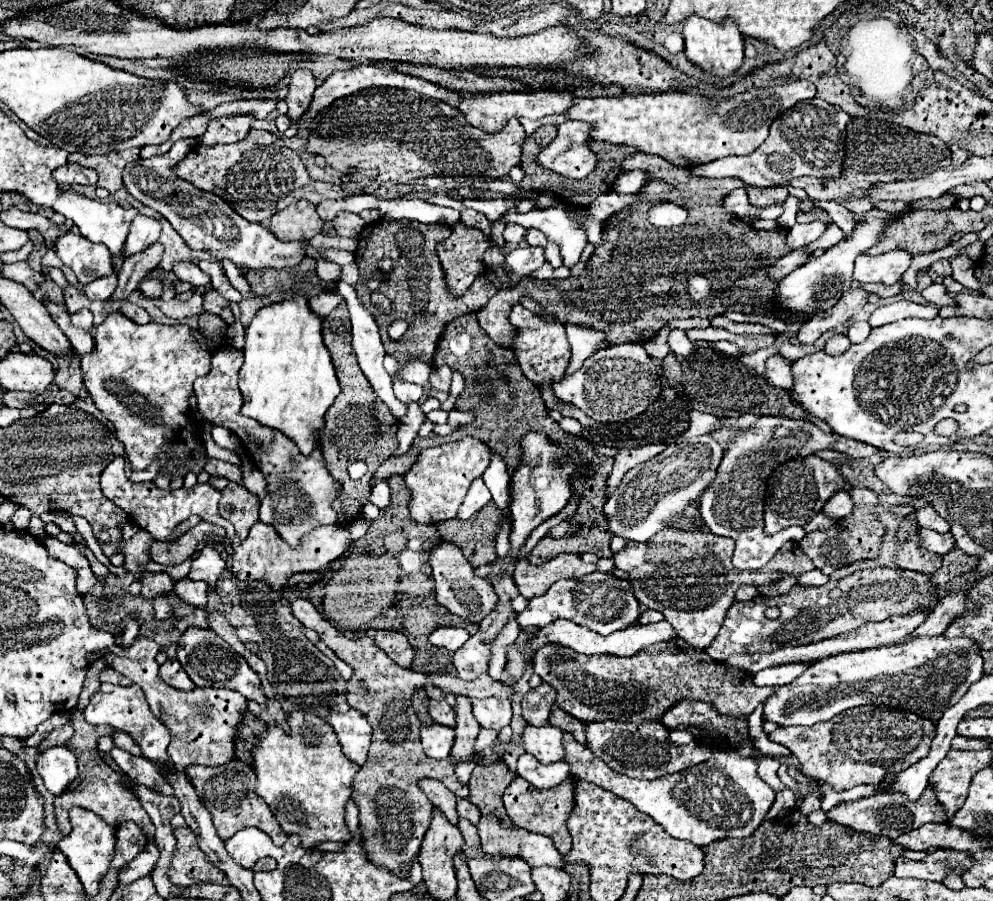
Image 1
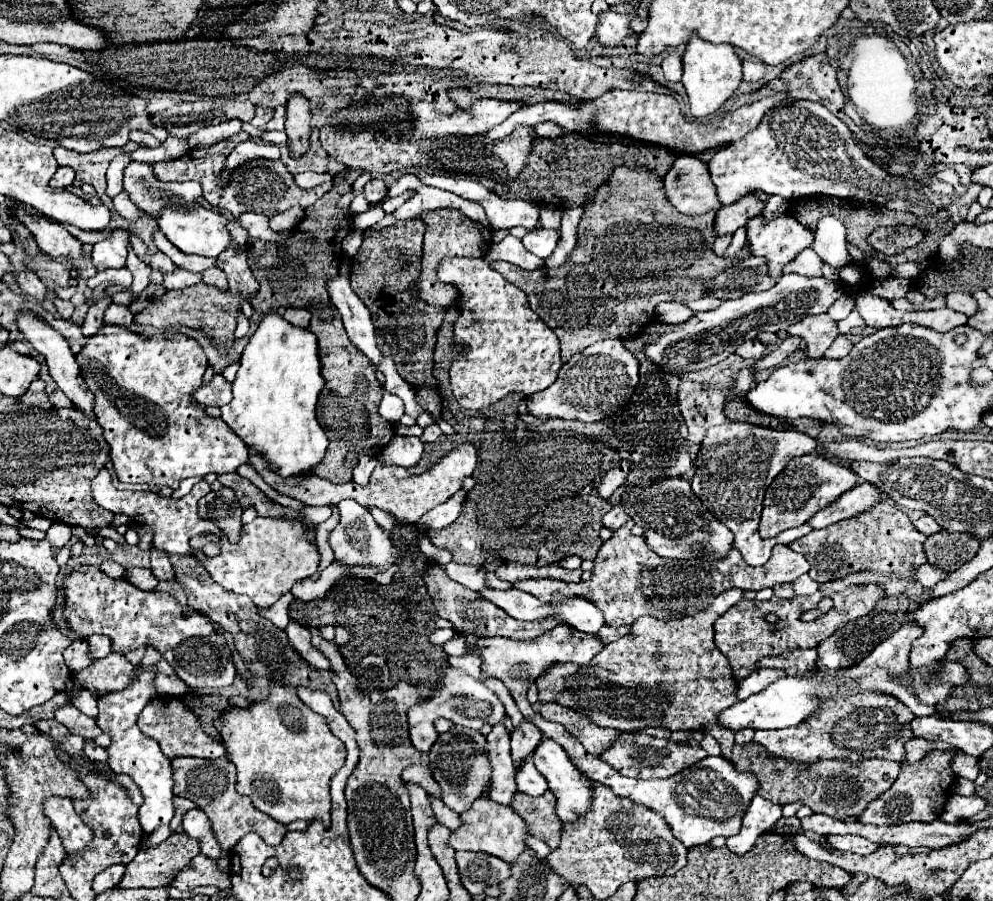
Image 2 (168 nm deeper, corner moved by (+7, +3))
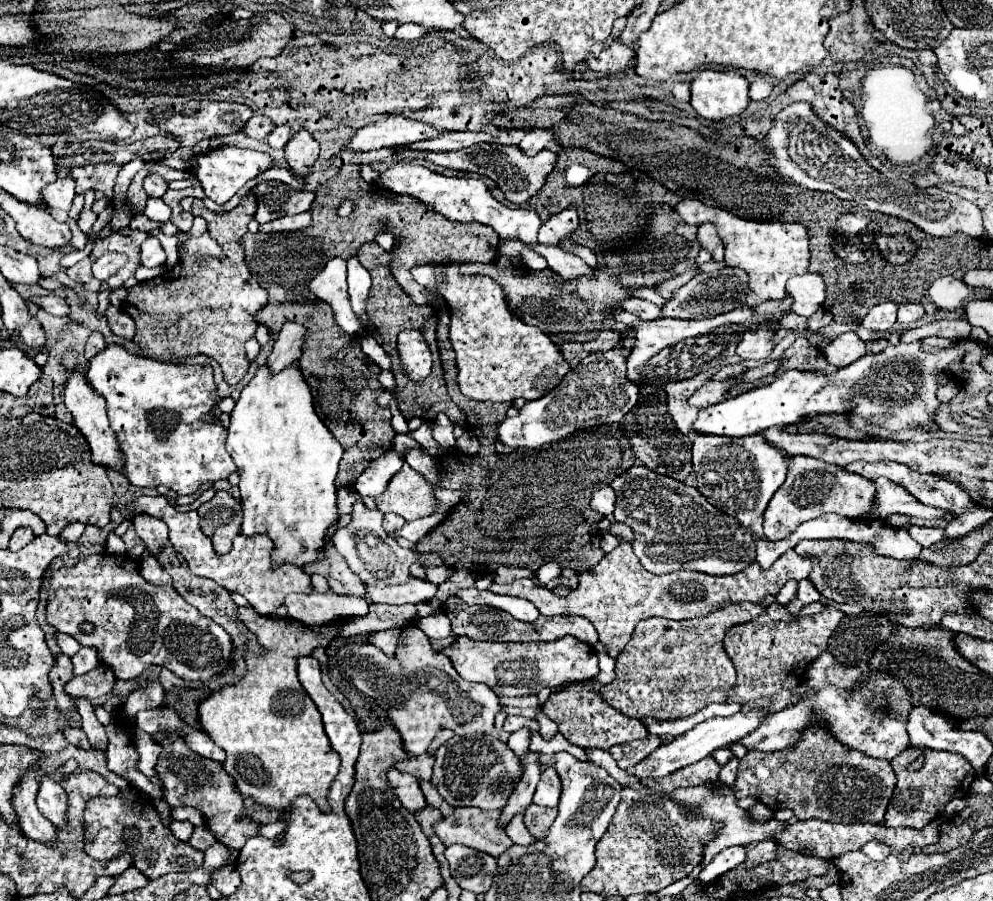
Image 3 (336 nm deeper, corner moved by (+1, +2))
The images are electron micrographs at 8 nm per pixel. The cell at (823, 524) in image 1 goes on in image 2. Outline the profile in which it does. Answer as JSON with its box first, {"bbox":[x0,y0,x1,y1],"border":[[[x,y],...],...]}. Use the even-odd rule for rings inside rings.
{"bbox":[807,483,883,529],"border":[[[861,483],[855,489],[841,495],[833,505],[815,513],[807,523],[811,523],[815,529],[829,527],[831,523],[837,523],[841,519],[851,519],[869,511],[879,501],[883,501],[883,493],[871,483]]]}

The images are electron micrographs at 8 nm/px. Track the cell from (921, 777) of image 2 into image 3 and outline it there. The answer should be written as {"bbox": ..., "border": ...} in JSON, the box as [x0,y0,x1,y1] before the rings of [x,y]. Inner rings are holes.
{"bbox":[883,746,975,828],"border":[[[911,746],[903,754],[891,760],[891,766],[897,774],[897,786],[891,796],[891,802],[887,806],[887,814],[883,824],[885,826],[911,826],[911,828],[923,828],[931,820],[935,820],[943,808],[945,808],[945,798],[953,798],[955,794],[961,796],[969,792],[971,782],[975,780],[975,772],[971,764],[955,752],[939,752],[939,750],[929,750],[929,748],[915,748]],[[923,754],[925,762],[919,770],[909,770],[909,764],[917,760],[917,756]]]}

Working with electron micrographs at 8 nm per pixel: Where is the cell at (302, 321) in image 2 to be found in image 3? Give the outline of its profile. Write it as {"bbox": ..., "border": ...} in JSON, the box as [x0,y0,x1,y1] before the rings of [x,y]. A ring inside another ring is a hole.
{"bbox":[267,322,307,372],"border":[[[285,322],[283,324],[283,328],[279,332],[279,338],[275,340],[273,352],[267,358],[267,364],[271,366],[273,372],[279,372],[285,366],[299,360],[305,336],[307,336],[307,328],[303,324],[295,324],[295,322]]]}

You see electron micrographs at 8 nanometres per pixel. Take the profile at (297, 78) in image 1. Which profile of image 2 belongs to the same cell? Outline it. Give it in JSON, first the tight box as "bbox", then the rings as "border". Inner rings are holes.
{"bbox":[285,95,311,159],"border":[[[293,95],[285,113],[285,133],[289,155],[299,159],[309,151],[309,133],[311,133],[311,109],[309,101],[303,95]]]}

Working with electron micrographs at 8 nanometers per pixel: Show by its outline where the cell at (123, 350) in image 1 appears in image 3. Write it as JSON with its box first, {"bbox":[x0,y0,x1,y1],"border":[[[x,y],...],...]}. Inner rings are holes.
{"bbox":[87,344,237,494],"border":[[[109,344],[89,360],[87,378],[95,392],[107,400],[107,416],[125,458],[121,474],[127,476],[133,486],[157,488],[159,484],[165,484],[177,494],[193,494],[201,484],[209,480],[223,480],[237,470],[233,458],[225,450],[225,426],[217,420],[203,418],[213,410],[215,400],[219,398],[217,386],[213,382],[213,368],[209,364],[191,366],[159,362],[153,358],[137,356],[119,344]]]}

